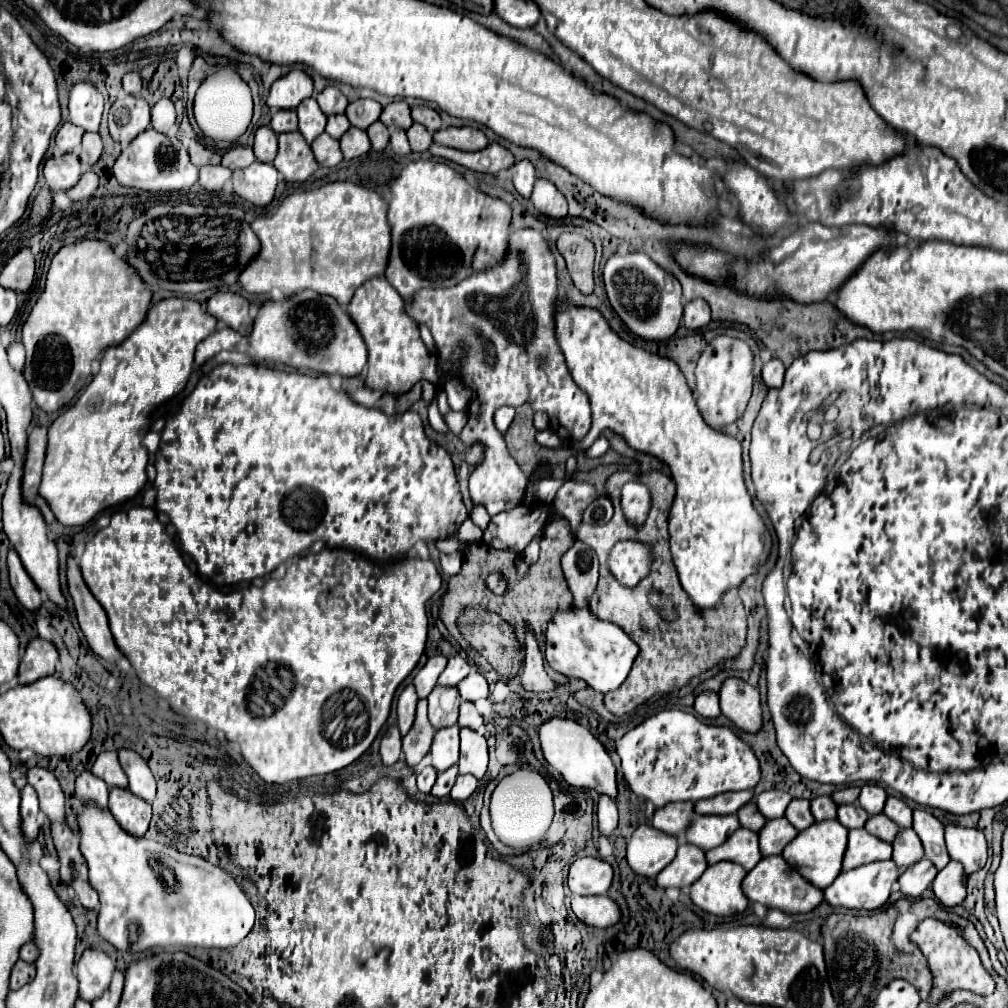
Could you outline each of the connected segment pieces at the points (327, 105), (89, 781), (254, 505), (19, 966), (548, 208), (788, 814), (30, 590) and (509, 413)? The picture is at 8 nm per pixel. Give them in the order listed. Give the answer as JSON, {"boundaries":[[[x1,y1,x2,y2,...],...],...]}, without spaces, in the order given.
{"boundaries":[[[329,86,325,88,319,96,317,96,317,102,321,106,321,110,329,116,329,114,343,114,345,108,347,108,347,98,343,96,343,92,337,88,337,86]],[[85,770,77,776,77,784,75,784,75,794,81,798,81,802,87,800,95,800,99,806,107,806,107,794,109,794,109,786,91,774,91,770]],[[219,364,215,368,211,368,211,372,207,372,195,386,195,390,181,402,181,406,177,408,177,412,169,414,163,430,161,430,161,442,159,442,159,450,157,450,157,456,155,456,155,468,157,468,157,476,155,476,155,490,157,490,157,498,155,498,155,508,165,512,173,526,177,528,177,536,179,536,179,542,181,542,181,548,191,554,191,558,197,562,197,568,201,574,205,574,209,580,213,580,215,584,233,584,233,582,251,582,255,578,263,578,267,576,271,570,275,570,279,564,283,564,287,558,291,556,297,556,299,552,311,548,317,540,321,540,327,548,341,548,341,550,349,550,349,552,357,552,369,560,375,560,375,562,381,562,381,564,387,564,387,562,395,562,399,560,399,556,407,556,407,552,417,544,417,542,425,542,425,544,435,544,439,540,447,540,451,538,459,526,469,518,467,514,467,508,463,504,463,496,461,496,461,490,459,490,459,482,457,482,457,472,455,466,451,462,451,456,435,442,431,442,425,432,423,432,423,422,419,418,417,412,413,410,407,410,403,414,391,414,387,416,385,412,377,410,377,408,365,408,365,406,359,406,357,402,351,400,351,396,347,392,341,392,341,390,335,390,329,382,329,378,326,375,319,376,305,376,305,374,297,374,297,372,281,372,281,370,271,370,271,368,265,368,265,366,235,366,235,364]],[[17,960,17,964,13,966,13,972,11,972,11,990,23,988,31,978,35,978,35,966,27,964,23,960]],[[545,178,535,180,535,188,531,194,531,202,537,212,551,216,551,218,563,218,567,216,567,200,557,190,557,186]],[[791,800,791,804,785,810,785,818,797,828,797,830,805,830,807,826,811,826,815,820,811,816,809,810,809,802,807,800]],[[13,548,7,554,7,568,9,568,11,588,19,598,19,602,29,610,37,610,41,606,41,590,37,588,37,584,33,584,31,576,27,574,27,570,19,560,19,554]],[[499,408,495,412,495,426,501,434,505,434,513,422,513,416,515,416,515,408]]]}

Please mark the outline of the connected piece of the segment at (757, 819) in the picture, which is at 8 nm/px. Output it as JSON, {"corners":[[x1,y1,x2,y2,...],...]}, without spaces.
{"corners":[[753,800,747,802,743,808,739,808,737,818,739,818,739,824,741,824,743,828,755,830,755,832,757,832,759,828,763,828,763,824,765,824,765,816,759,814,759,810,757,810,757,806,755,806]]}

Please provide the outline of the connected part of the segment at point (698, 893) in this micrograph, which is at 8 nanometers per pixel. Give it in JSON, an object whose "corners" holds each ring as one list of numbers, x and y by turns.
{"corners":[[717,862,691,886,689,896,695,906,715,916,733,916,747,908,747,898,741,892,745,870,735,862]]}

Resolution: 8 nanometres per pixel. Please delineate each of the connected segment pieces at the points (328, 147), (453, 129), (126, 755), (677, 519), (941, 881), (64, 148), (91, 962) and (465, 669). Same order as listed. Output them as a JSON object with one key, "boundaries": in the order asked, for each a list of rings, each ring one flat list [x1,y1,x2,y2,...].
{"boundaries":[[[327,132,317,136,317,140,313,140,311,150,319,166,337,166,343,160,343,154,339,150,339,140,331,138]],[[449,126,445,130,437,130,433,134,433,142,451,146,457,150,481,150,487,146,487,138,481,130,469,126]],[[119,748,117,756,121,762,121,768,125,770,125,774,129,778,129,790,147,802,153,802,155,778,151,774,147,762,141,758,141,754,137,754,131,748]],[[559,300,555,304,555,336,573,380,589,396,593,410,591,430,583,440,573,444,573,450,581,454,599,438,605,428,611,428,621,434,631,448,653,454,671,466,673,480,677,484,677,496,669,514,671,554,675,560,675,568,683,590,695,602,695,606,701,610,715,608,729,590,737,590,769,560,773,548,771,534,763,518,757,514,747,492,741,444,735,438,707,426,683,372,671,358,635,348,627,340,619,338,599,310]],[[951,860,943,870,939,870,939,874,933,880,933,892,935,892,937,900,947,908,961,904,965,898,963,866,959,862]],[[63,122,63,124,59,126,57,136,55,136,55,144,57,144,57,148,59,148,63,154,67,154,67,152,77,152,83,134,85,134,83,128,79,128,79,126,71,124,71,122]],[[85,950,81,960,77,962,77,978,79,978,79,998,85,1002,93,1002,103,996,109,988,115,972,113,960,99,950]],[[455,656,455,658,449,658,447,662,447,668,443,670,443,674,439,676,439,686,457,686,467,674,469,674,469,664,467,660,463,660,461,656]]]}

